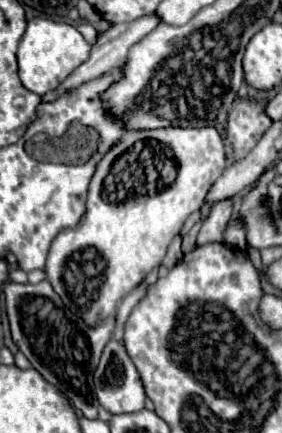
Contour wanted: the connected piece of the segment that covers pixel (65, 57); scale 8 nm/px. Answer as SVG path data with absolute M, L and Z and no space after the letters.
M32 18L18 46L18 74L22 84L30 92L44 96L48 90L56 90L56 86L60 86L60 82L68 78L68 74L72 74L82 62L86 62L88 54L90 44L72 24L52 22L46 18Z

